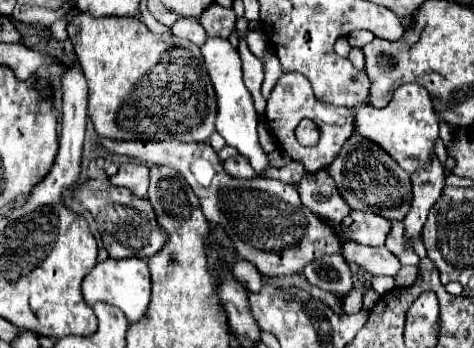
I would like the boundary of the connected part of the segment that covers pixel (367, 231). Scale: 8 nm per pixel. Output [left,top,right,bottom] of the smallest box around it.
[343,211,391,247]

